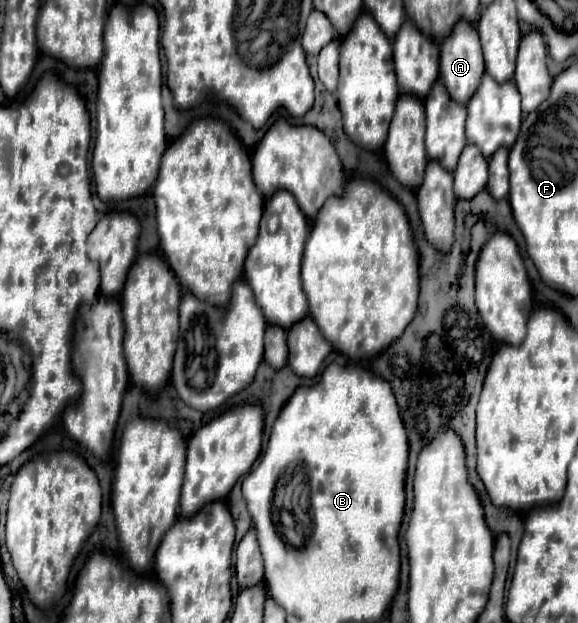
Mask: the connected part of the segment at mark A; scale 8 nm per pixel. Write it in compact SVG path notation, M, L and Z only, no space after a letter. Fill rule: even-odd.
M458 22L454 26L452 36L448 36L440 44L440 80L446 86L446 90L454 102L468 104L468 100L478 90L482 76L484 76L484 58L482 58L482 50L480 50L478 32L472 24Z

